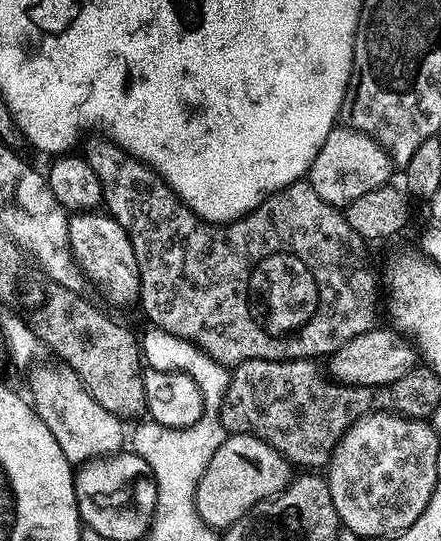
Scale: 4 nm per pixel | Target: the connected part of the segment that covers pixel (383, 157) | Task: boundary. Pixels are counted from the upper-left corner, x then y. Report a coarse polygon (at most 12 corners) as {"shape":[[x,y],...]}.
{"shape":[[348,125],[327,133],[307,182],[344,209],[390,182],[389,155]]}

